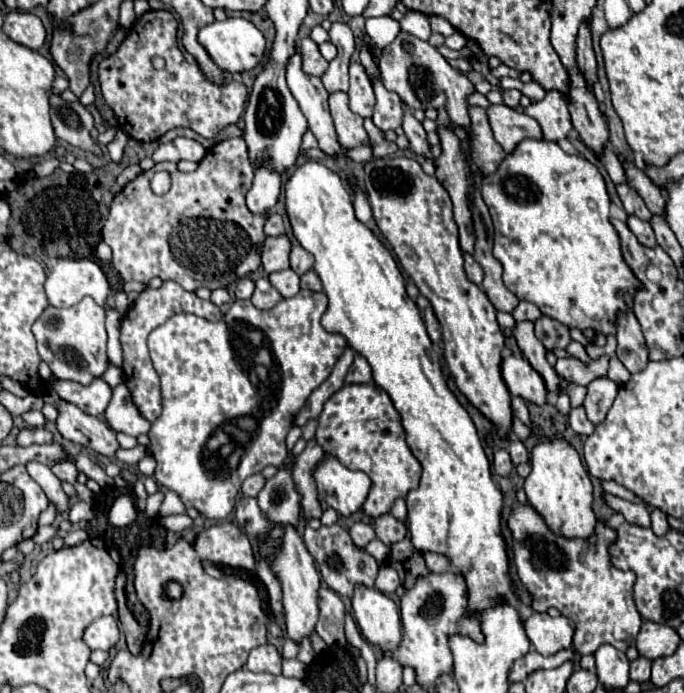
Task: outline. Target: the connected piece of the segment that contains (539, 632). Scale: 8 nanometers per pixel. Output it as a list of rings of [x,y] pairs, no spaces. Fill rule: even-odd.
[[[533,612],[525,620],[525,632],[527,632],[533,648],[539,654],[551,656],[559,650],[571,648],[575,626],[573,626],[573,620],[569,620],[565,616],[551,618],[549,614]]]

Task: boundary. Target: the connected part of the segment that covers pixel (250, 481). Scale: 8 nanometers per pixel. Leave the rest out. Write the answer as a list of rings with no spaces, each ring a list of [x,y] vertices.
[[[253,474],[253,476],[249,476],[245,482],[243,482],[243,486],[241,486],[241,490],[243,490],[243,494],[245,496],[257,496],[259,494],[259,490],[263,488],[263,484],[265,484],[265,478],[261,476],[261,474]]]

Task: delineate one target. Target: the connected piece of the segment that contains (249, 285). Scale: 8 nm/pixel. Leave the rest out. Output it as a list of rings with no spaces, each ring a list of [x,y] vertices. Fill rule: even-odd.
[[[241,278],[239,282],[237,282],[237,288],[235,288],[235,296],[237,298],[251,298],[251,294],[253,294],[253,280],[251,278]]]

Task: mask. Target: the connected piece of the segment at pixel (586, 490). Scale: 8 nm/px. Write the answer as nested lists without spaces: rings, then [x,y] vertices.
[[[555,436],[553,442],[539,442],[533,448],[531,468],[533,470],[525,478],[523,488],[529,504],[537,510],[537,514],[541,514],[541,518],[545,518],[545,522],[549,522],[549,530],[553,530],[553,534],[561,534],[561,538],[591,538],[597,526],[597,516],[593,512],[593,486],[587,470],[581,464],[579,454],[563,438]]]

